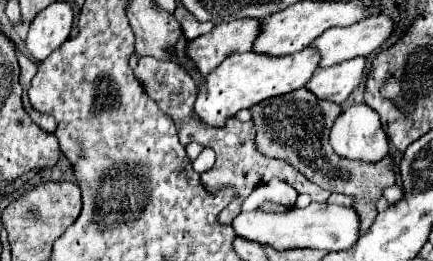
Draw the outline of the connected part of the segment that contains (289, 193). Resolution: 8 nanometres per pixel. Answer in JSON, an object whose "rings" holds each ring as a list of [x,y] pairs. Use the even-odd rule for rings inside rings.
{"rings":[[[271,179],[269,183],[253,189],[253,193],[243,201],[241,211],[257,209],[263,201],[273,201],[273,203],[281,203],[285,207],[293,207],[295,199],[297,199],[297,191],[289,183],[285,183],[281,179]]]}

